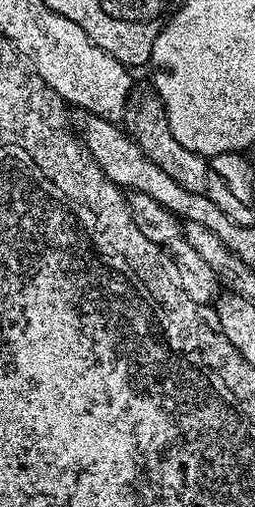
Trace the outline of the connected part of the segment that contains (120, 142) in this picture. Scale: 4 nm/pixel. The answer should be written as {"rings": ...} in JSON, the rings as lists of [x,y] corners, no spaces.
{"rings":[[[81,107],[69,112],[69,128],[87,148],[95,163],[102,169],[104,176],[122,189],[131,189],[146,193],[164,208],[170,209],[183,220],[194,220],[200,224],[200,215],[204,215],[205,192],[188,191],[160,166],[153,162],[144,151],[117,124],[98,118]]]}

